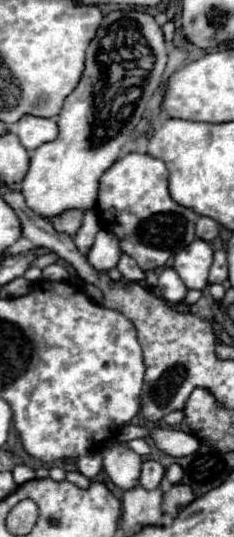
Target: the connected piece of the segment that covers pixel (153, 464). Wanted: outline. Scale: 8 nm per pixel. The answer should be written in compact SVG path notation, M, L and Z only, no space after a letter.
M148 459L148 461L142 463L142 471L140 471L140 481L138 483L142 487L146 487L146 489L156 489L160 485L162 477L164 477L164 467L158 461Z

